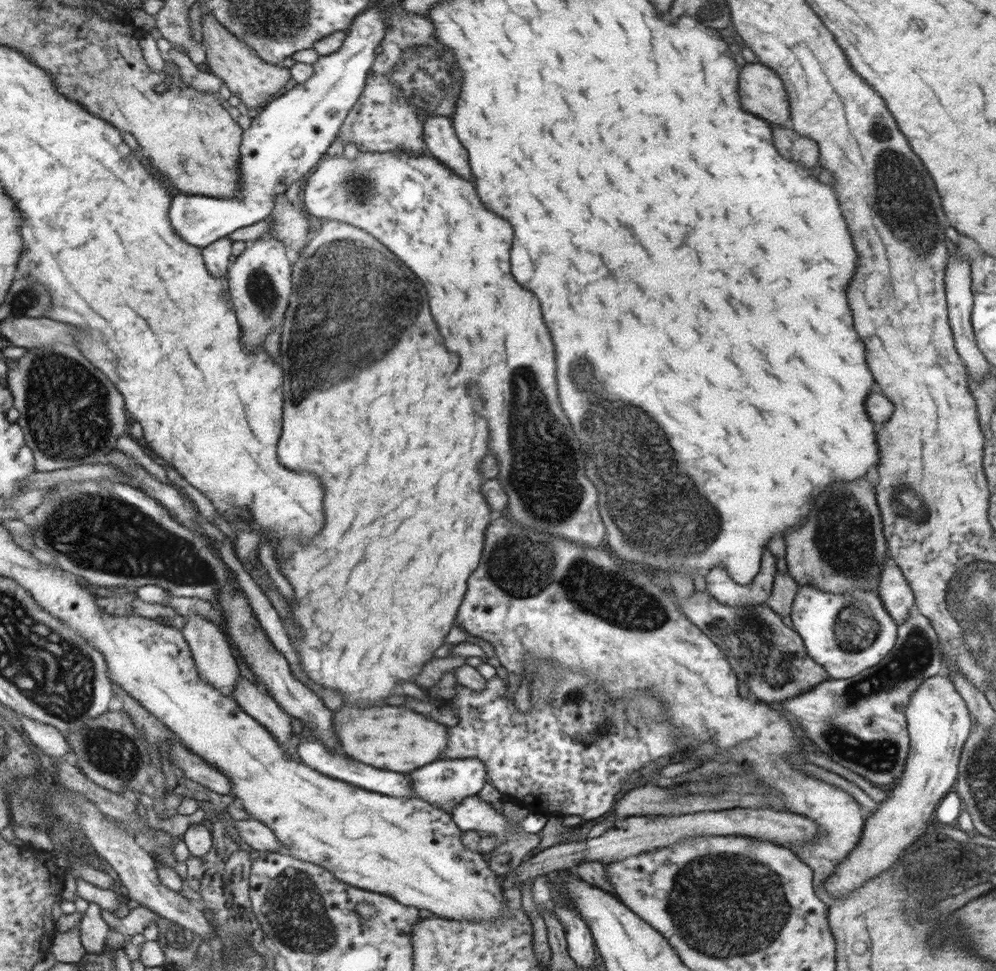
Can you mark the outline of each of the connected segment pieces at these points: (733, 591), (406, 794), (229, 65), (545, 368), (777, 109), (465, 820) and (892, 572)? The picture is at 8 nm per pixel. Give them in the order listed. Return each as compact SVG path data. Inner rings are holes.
M764 549L761 567L751 583L738 584L726 568L716 565L706 572L706 591L720 604L729 607L743 607L744 605L764 605L772 592L777 557L770 549Z
M304 738L298 744L298 756L302 759L302 763L308 767L320 772L326 776L330 776L335 780L352 784L363 790L376 792L384 796L392 796L392 798L406 798L406 800L420 799L414 789L412 789L412 779L408 772L392 772L386 769L373 768L359 761L346 758L345 756L334 754L328 748L322 746L322 742L318 742L316 738Z
M207 8L204 10L202 27L207 71L221 78L232 94L238 96L248 108L262 109L276 98L274 94L282 94L282 88L290 82L291 78L287 64L273 65L264 61L251 45L241 41L234 33L228 32Z
M388 151L388 152L359 152L353 160L349 160L344 155L326 156L320 160L314 173L308 178L306 186L304 186L304 206L306 214L317 216L321 220L338 220L346 224L351 224L356 228L362 228L374 239L381 242L386 248L390 248L395 256L398 256L402 262L406 262L412 272L424 282L424 288L430 296L430 312L438 324L440 334L444 336L446 348L448 352L456 354L461 358L460 370L452 376L454 384L452 386L462 386L468 384L470 386L470 394L476 398L482 398L486 412L484 416L488 416L488 448L498 456L500 464L500 484L508 493L508 504L504 512L511 516L513 521L532 527L537 531L544 531L553 535L558 534L562 538L568 538L572 542L578 544L586 544L586 546L600 547L602 538L604 538L604 524L602 518L598 514L598 494L594 484L586 478L584 472L584 454L580 450L580 442L576 438L576 434L572 432L570 420L564 416L558 394L556 394L556 364L554 364L554 346L550 340L550 332L542 320L540 314L540 302L538 298L524 290L510 274L510 246L512 246L512 226L500 218L498 214L490 212L479 199L478 193L475 191L475 184L468 179L462 178L454 174L453 170L445 167L436 157L427 153L426 155L414 156L406 151Z
M747 62L739 72L740 98L744 110L770 124L789 125L789 98L782 79L761 62Z
M478 795L466 797L450 812L456 826L464 833L469 830L480 831L482 834L495 834L498 844L505 843L508 834L506 817L502 812L492 808Z
M890 555L885 558L877 588L888 614L897 622L909 619L909 612L915 606L915 596L897 564L890 564Z

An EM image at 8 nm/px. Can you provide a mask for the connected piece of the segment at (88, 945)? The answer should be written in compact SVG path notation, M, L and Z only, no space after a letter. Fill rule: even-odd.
M94 902L89 903L80 921L80 943L87 953L98 955L111 949L108 941L110 926L101 916L101 908Z

